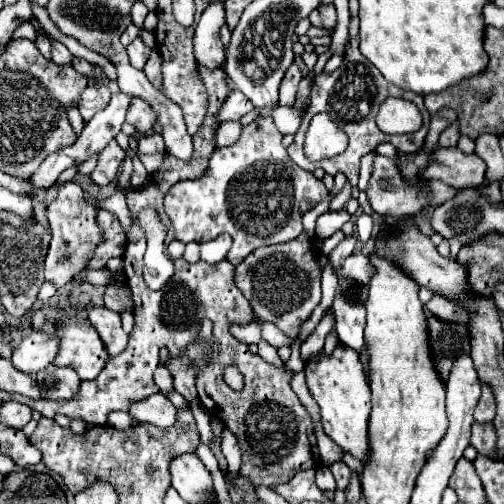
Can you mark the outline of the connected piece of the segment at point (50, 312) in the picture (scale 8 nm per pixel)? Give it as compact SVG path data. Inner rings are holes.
M48 304L42 306L40 310L30 314L30 326L36 332L48 332L54 334L60 344L58 344L58 354L54 358L56 366L70 366L78 372L82 380L92 380L100 374L104 364L108 362L108 352L104 350L104 344L100 342L98 332L92 328L92 324L84 318L78 318L74 314L68 314L60 304Z

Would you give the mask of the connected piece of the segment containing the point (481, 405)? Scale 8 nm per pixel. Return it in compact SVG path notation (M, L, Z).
M482 384L482 396L476 404L474 410L474 420L476 422L492 422L496 416L496 398L492 388L488 388L488 384Z

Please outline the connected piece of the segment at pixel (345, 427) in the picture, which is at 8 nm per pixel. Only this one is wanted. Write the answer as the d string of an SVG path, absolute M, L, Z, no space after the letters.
M342 342L336 344L334 352L328 356L324 352L318 354L316 360L304 366L308 390L320 406L324 432L346 452L364 460L368 454L368 416L370 416L370 386L364 378L362 364L358 360L358 352Z

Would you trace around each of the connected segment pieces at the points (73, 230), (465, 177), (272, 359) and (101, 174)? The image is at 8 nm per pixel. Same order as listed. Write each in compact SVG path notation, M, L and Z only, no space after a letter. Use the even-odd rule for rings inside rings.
M66 182L60 186L56 200L48 206L46 216L52 226L52 242L50 242L44 263L44 276L46 280L52 280L56 288L62 288L76 272L86 268L88 260L94 254L94 248L102 240L98 224L96 224L96 208L84 202L84 192L80 184ZM64 252L68 252L68 260L62 262L60 256L64 256Z
M436 148L430 154L430 162L420 176L426 180L442 180L452 188L478 186L484 180L486 164L476 154L462 154L458 148Z
M264 340L258 344L258 354L260 354L266 362L276 364L276 366L282 366L282 360L280 360L280 356L278 356L276 348L274 348L274 346L270 346L270 344L268 344L268 342L264 342Z
M110 140L110 144L100 152L98 164L96 164L94 172L92 172L92 180L96 184L100 184L100 186L114 182L116 176L118 176L118 168L124 162L124 158L126 158L126 154L118 146L118 142L116 140Z

